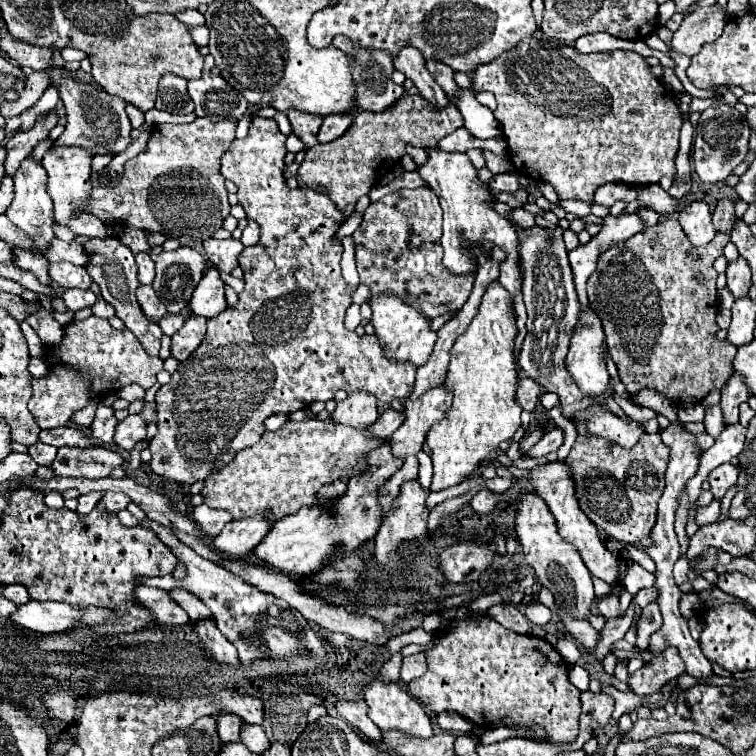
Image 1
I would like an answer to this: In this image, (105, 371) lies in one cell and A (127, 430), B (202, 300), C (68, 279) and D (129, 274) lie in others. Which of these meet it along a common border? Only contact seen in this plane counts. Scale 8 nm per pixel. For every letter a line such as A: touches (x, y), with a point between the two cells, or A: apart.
A: apart
B: apart
C: apart
D: touches (140, 344)

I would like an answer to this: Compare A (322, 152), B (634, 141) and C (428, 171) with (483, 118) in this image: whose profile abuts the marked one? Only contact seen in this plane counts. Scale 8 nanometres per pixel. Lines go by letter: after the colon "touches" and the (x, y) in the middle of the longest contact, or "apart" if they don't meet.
A: touches (460, 112)
B: touches (498, 123)
C: apart

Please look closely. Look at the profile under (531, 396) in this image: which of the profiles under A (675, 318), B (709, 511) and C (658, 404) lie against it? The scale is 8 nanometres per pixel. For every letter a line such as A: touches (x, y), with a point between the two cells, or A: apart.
A: apart
B: apart
C: apart

